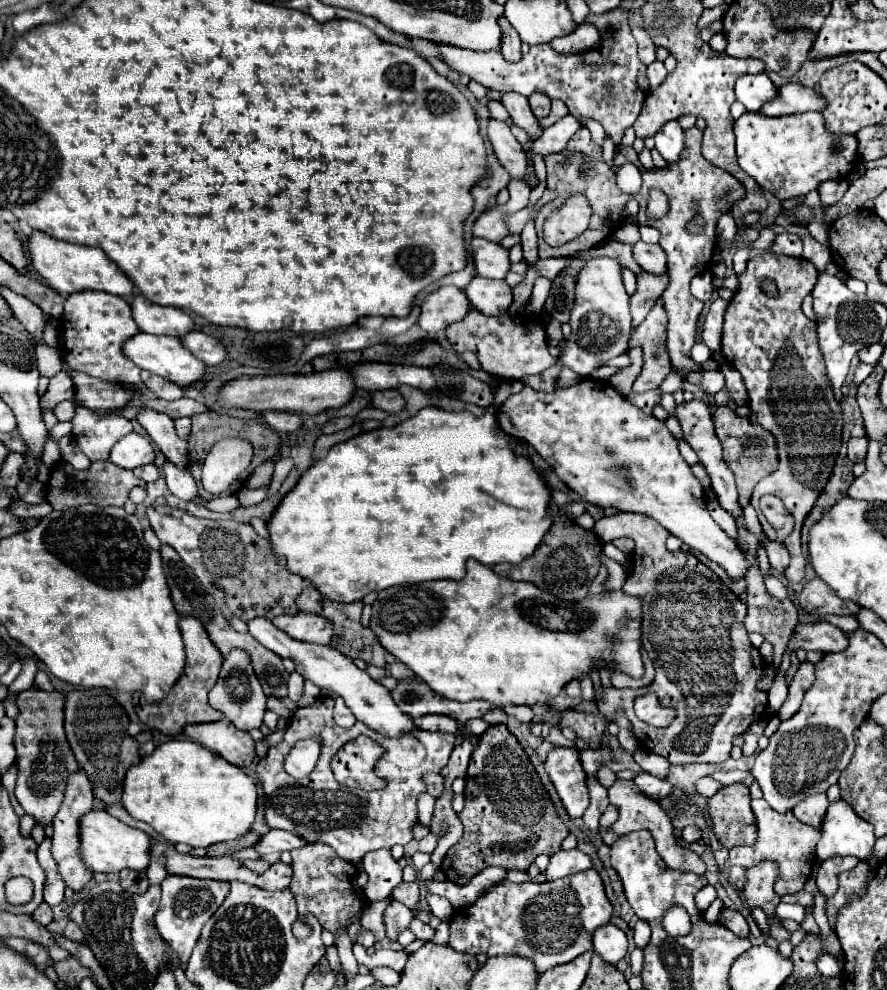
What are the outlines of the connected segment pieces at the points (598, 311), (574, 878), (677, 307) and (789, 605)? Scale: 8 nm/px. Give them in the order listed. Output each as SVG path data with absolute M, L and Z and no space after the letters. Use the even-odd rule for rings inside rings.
M591 257L577 275L575 305L571 305L571 337L565 341L561 361L579 375L591 375L609 359L627 351L631 337L629 295L621 281L621 267L611 257Z
M587 869L557 881L549 881L549 883L497 883L491 889L487 889L485 893L481 893L481 897L461 909L455 909L453 913L453 921L451 925L451 937L449 937L449 945L455 951L461 953L471 953L471 955L521 955L521 957L529 957L533 959L537 971L547 971L555 965L561 963L569 963L575 957L587 953L593 949L593 931L599 925L609 923L613 913L613 907L609 903L609 899L605 897L605 889L603 889L603 881L597 875L595 869Z
M697 127L685 129L685 147L683 153L679 157L679 161L669 163L663 169L645 169L639 163L637 151L633 147L625 147L625 145L617 145L615 147L615 155L613 155L613 165L623 165L627 161L635 163L643 175L643 187L637 193L637 203L639 203L639 215L637 215L637 223L639 225L653 225L661 231L661 249L667 253L667 275L669 275L669 285L663 293L663 305L667 309L669 315L669 325L667 325L667 349L671 355L671 365L673 369L687 379L691 373L701 373L703 367L699 367L693 359L691 359L691 347L695 345L695 333L697 333L697 319L703 311L703 301L695 299L689 293L689 283L695 275L703 273L705 269L709 269L713 255L715 255L715 225L717 225L717 217L725 211L731 209L733 203L727 203L729 193L733 189L735 193L735 201L741 199L745 195L743 185L731 177L727 171L711 165L703 155L701 155L701 137L703 133ZM649 187L657 187L663 189L665 195L669 197L669 215L665 215L663 219L647 219L645 217L645 203L649 197ZM695 213L703 215L703 231L701 233L691 233L687 229L687 223L693 221Z
M753 565L745 577L747 581L747 617L745 617L745 629L749 633L761 633L771 645L773 645L773 660L772 666L777 674L784 652L787 649L787 641L797 625L797 607L793 605L793 601L779 601L775 597L771 597L763 585L763 577L761 577L761 571L757 565Z

